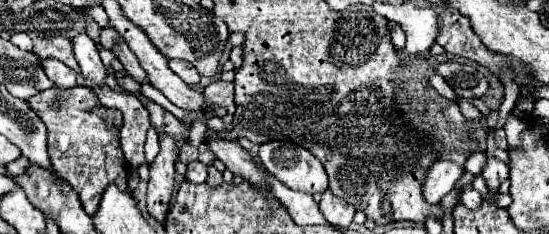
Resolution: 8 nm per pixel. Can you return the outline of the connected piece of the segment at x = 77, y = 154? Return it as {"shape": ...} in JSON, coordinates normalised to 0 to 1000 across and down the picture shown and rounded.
{"shape":[[[97,368],[93,385],[56,419],[53,453],[86,538],[86,632],[100,735],[144,829],[162,923],[173,906],[173,880],[180,880],[180,829],[188,829],[188,795],[209,778],[231,812],[231,709],[217,624],[217,581],[202,573],[202,556],[188,538],[188,470],[180,470],[180,419],[169,385],[155,368],[107,385]]]}

